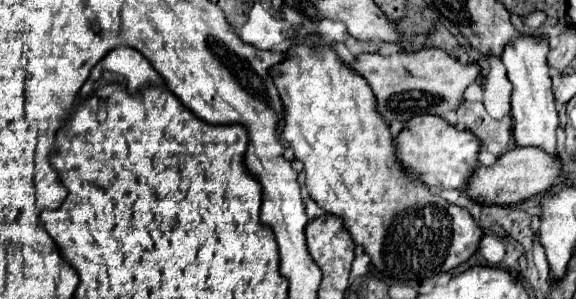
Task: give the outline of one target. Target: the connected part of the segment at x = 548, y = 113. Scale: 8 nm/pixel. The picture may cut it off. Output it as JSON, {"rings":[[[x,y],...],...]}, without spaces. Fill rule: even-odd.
{"rings":[[[520,36],[504,48],[502,62],[508,68],[508,78],[514,86],[512,104],[514,104],[514,140],[516,146],[536,146],[544,152],[558,156],[556,150],[556,130],[558,130],[558,112],[554,106],[554,96],[548,76],[548,42],[536,36]]]}

